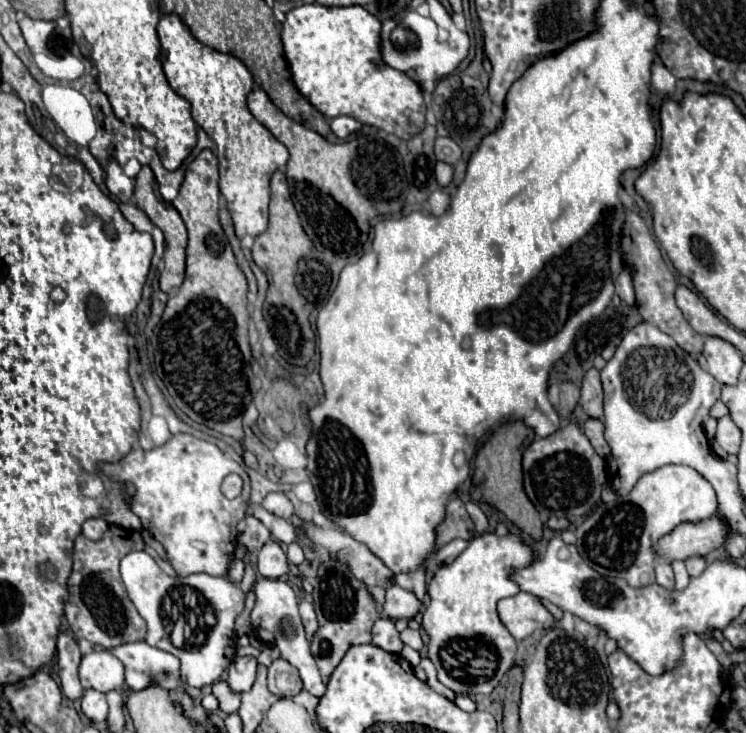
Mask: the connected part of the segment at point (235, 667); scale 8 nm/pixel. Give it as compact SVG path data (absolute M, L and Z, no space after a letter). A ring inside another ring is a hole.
M246 656L246 658L234 658L230 672L228 672L228 684L236 694L242 694L252 688L254 678L256 678L256 666L258 658L256 656Z

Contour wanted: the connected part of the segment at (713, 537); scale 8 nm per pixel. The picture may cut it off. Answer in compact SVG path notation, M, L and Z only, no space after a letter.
M710 516L700 524L686 522L664 536L656 544L656 552L668 562L686 560L688 556L708 556L712 550L722 546L722 540L728 532L726 522L718 516Z

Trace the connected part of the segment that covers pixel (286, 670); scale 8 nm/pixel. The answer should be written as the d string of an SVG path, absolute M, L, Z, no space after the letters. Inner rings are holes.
M274 660L268 668L268 690L276 696L292 698L302 690L302 678L298 670L286 660Z

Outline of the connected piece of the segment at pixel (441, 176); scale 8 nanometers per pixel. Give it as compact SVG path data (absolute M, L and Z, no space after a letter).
M438 162L436 164L436 180L440 186L448 186L452 182L452 166Z

